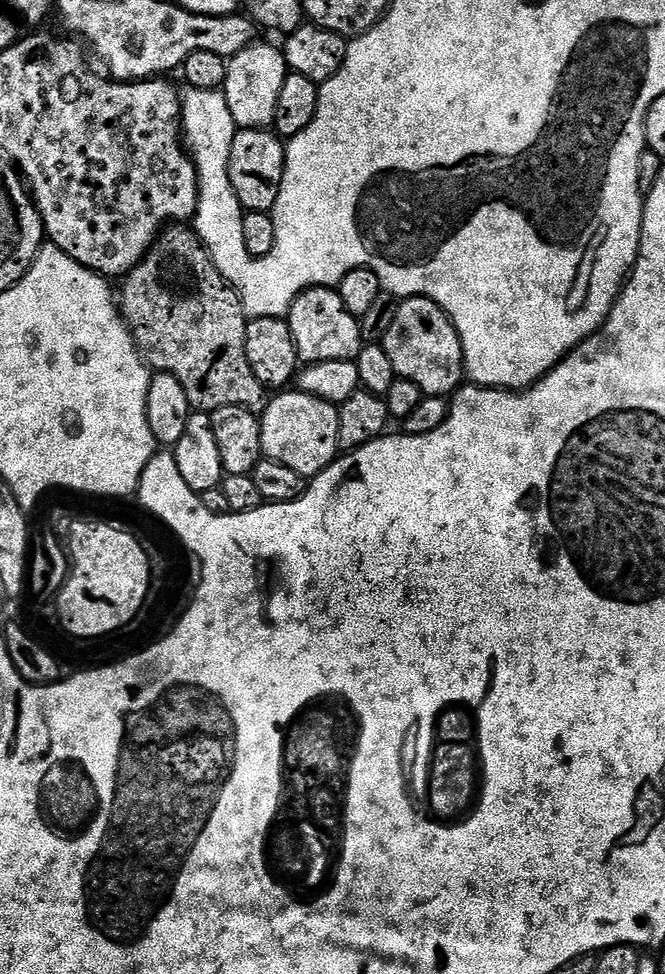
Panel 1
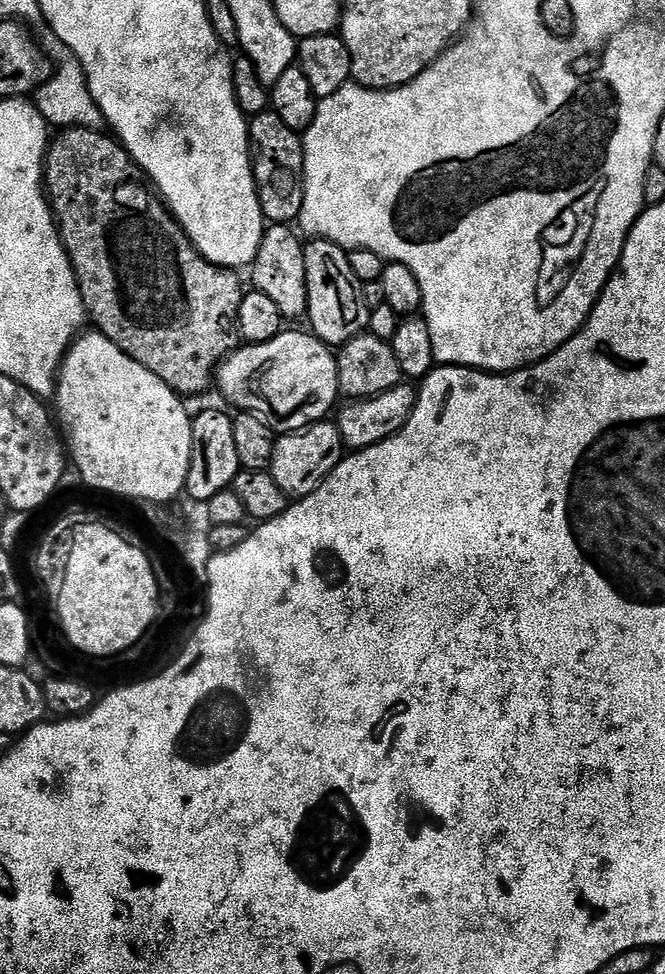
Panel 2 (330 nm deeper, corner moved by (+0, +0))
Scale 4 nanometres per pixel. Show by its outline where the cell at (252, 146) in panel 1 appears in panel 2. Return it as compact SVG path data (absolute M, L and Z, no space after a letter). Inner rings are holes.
M271 110L251 117L248 126L248 143L252 153L252 173L256 179L256 193L260 199L260 209L268 224L291 225L299 221L304 201L304 141L301 133L290 130L282 118Z

